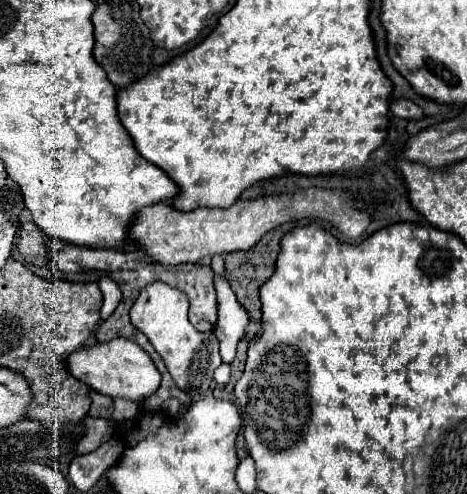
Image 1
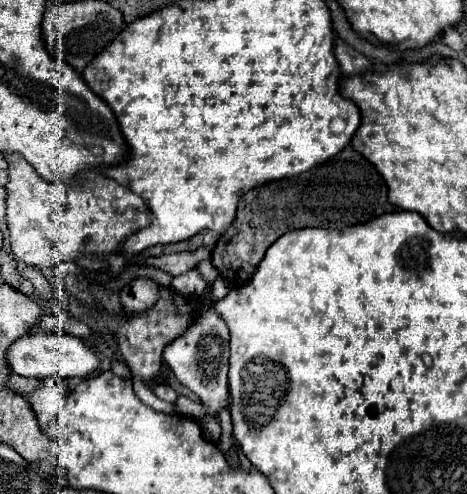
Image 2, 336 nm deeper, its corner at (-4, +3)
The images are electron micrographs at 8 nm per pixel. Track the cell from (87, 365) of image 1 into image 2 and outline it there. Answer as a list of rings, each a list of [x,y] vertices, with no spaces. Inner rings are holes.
[[[62,332],[26,334],[10,346],[10,352],[6,354],[6,360],[8,360],[8,366],[14,374],[30,376],[30,378],[38,378],[38,380],[44,380],[44,378],[54,376],[54,374],[68,376],[68,378],[86,376],[86,374],[92,374],[100,368],[98,356],[90,348],[86,348],[80,338],[62,334]]]

